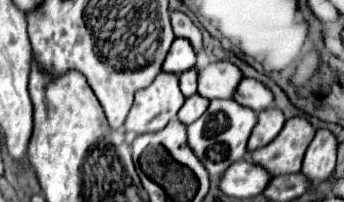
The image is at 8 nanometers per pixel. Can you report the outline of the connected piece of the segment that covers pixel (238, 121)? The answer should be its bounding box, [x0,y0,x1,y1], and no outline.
[188,99,258,175]

